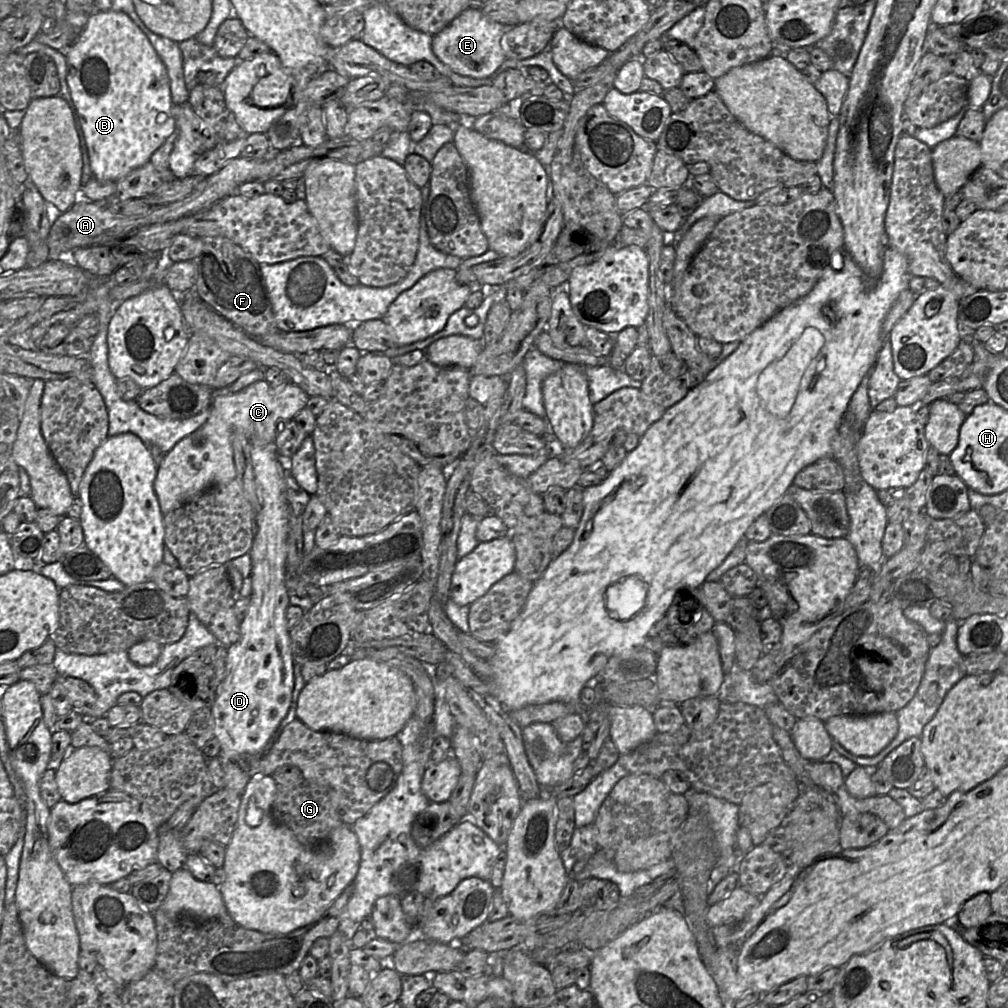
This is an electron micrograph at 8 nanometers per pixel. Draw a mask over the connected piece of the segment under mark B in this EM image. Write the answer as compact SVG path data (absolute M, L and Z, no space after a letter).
M95 10L80 36L67 50L67 83L86 140L93 177L119 181L150 161L165 141L176 134L167 69L148 37L124 12Z

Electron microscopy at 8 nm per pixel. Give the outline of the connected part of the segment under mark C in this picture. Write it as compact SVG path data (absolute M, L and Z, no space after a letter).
M265 379L257 381L240 392L219 394L211 404L210 416L195 432L182 439L167 454L158 465L154 490L163 515L179 508L184 503L194 499L211 486L227 484L236 478L236 468L232 447L232 438L243 434L251 444L274 445L280 425L293 419L297 413L306 407L309 396L298 385L289 382L282 387L273 387Z

